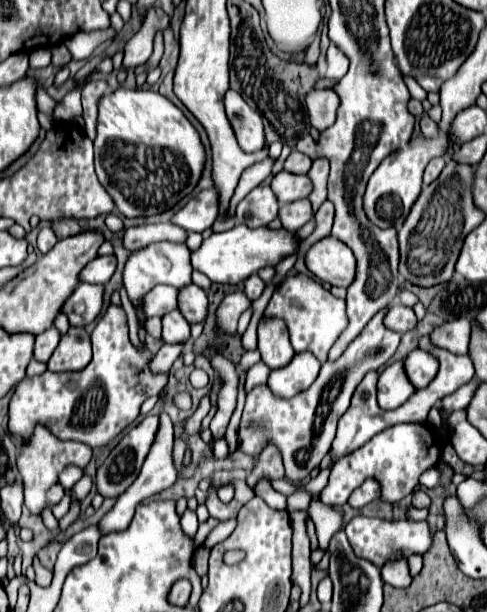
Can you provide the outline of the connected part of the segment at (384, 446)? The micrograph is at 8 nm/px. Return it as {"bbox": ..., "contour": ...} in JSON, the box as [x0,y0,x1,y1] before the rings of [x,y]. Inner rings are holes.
{"bbox":[320,423,440,505],"contour":[[[402,423],[390,427],[388,431],[374,435],[374,439],[370,439],[364,447],[356,449],[352,455],[346,455],[332,465],[328,485],[322,491],[320,499],[324,505],[344,505],[356,487],[360,487],[366,479],[376,479],[380,485],[380,501],[398,503],[416,489],[418,477],[426,469],[434,467],[438,459],[440,445],[436,443],[436,437],[428,425]]]}

